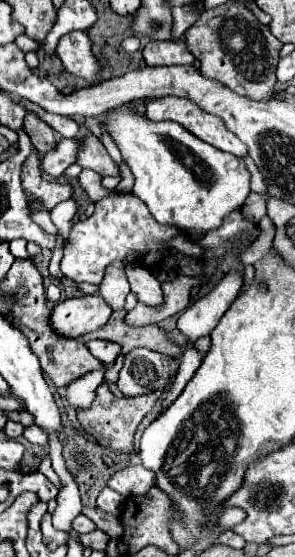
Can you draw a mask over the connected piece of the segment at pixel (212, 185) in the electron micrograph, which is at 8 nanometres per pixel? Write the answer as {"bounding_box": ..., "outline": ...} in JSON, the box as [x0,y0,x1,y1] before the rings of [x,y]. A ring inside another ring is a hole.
{"bounding_box":[101,105,249,239],"outline":[[[119,105],[115,109],[109,109],[101,117],[101,125],[111,135],[113,143],[119,147],[123,161],[129,165],[135,187],[133,193],[149,207],[151,215],[159,223],[177,225],[187,233],[191,239],[197,239],[205,231],[221,225],[225,213],[231,213],[233,209],[241,207],[249,195],[249,171],[245,169],[243,161],[231,153],[219,151],[211,147],[209,143],[203,143],[201,139],[193,137],[187,129],[177,125],[175,121],[149,121],[143,113],[137,111],[135,105]]]}

